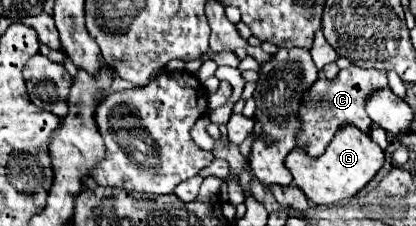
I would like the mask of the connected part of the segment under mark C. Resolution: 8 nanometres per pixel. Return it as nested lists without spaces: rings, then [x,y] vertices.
[[[349,66],[349,68],[343,68],[333,80],[319,78],[309,88],[309,92],[305,92],[303,102],[301,102],[299,118],[301,118],[301,124],[303,124],[303,132],[299,134],[297,146],[305,148],[311,156],[319,156],[319,154],[325,152],[327,144],[331,142],[333,134],[337,132],[337,128],[341,124],[355,124],[363,132],[369,132],[371,120],[365,112],[365,100],[373,90],[387,86],[387,73],[375,70],[375,68],[365,70],[365,68],[359,68],[358,66]]]

